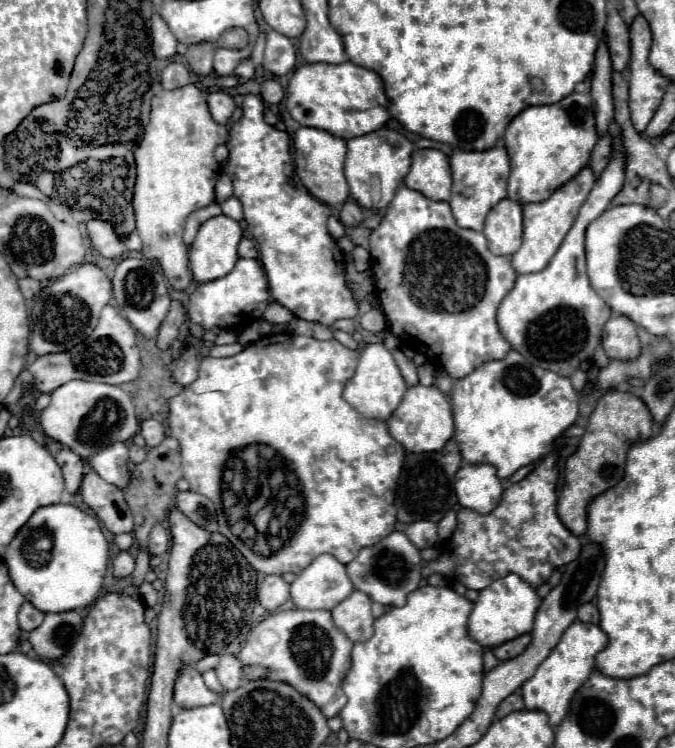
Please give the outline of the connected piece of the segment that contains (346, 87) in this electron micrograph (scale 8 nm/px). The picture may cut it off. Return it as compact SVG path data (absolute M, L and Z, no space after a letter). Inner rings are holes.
M351 61L339 65L327 63L305 63L301 65L287 87L287 111L305 127L329 131L341 139L353 139L353 135L367 135L385 127L389 121L387 97L383 81L375 71L353 65Z

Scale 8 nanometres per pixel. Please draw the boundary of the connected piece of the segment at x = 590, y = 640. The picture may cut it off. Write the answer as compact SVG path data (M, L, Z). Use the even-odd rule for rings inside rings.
M575 621L561 637L561 641L553 647L549 657L537 667L535 675L521 685L521 695L525 701L525 709L539 709L549 715L549 723L555 727L565 717L573 693L585 683L595 667L595 655L607 647L607 635L599 625Z

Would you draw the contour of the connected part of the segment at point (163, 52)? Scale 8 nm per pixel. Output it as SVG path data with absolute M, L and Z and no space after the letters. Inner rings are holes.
M153 15L151 35L153 35L153 53L157 55L157 59L171 59L177 55L177 41L169 31L167 23L159 15Z

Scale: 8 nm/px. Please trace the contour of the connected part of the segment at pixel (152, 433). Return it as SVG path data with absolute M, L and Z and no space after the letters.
M147 419L147 421L141 423L141 435L143 435L147 447L155 447L155 445L159 445L163 441L165 429L157 419Z

